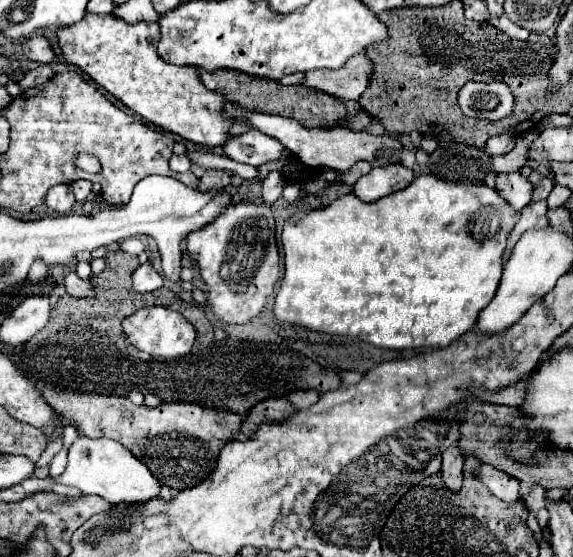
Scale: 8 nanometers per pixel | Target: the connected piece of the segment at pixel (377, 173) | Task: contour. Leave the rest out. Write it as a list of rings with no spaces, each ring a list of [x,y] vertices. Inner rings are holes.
[[[390,165],[384,169],[374,167],[368,175],[360,177],[354,183],[354,195],[372,203],[372,201],[378,201],[386,195],[406,189],[412,181],[414,181],[412,169],[406,169],[402,165]]]

